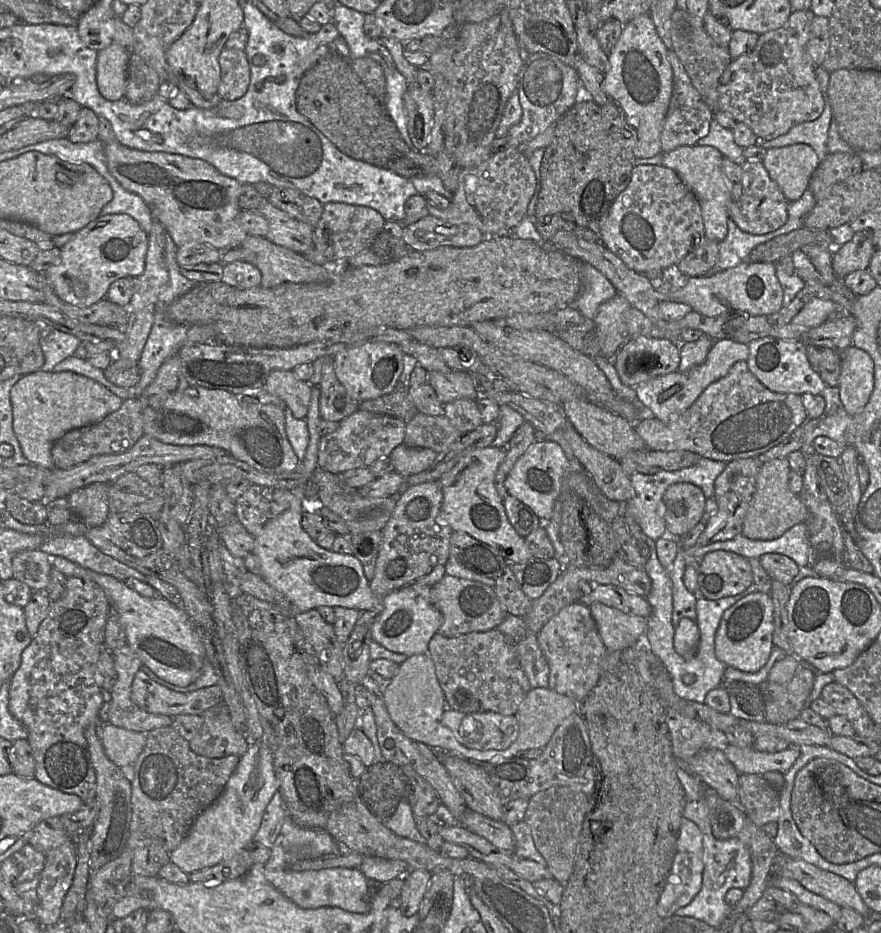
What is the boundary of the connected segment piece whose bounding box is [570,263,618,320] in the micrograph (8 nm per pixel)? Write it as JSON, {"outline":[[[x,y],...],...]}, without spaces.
{"outline":[[[581,263],[581,280],[580,293],[570,306],[594,320],[598,308],[618,291],[605,275],[589,263]]]}

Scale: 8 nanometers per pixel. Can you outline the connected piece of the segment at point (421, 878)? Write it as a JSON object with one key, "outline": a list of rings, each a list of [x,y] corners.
{"outline":[[[413,869],[406,875],[399,895],[402,902],[400,910],[405,916],[418,913],[430,878],[431,873],[423,869]]]}

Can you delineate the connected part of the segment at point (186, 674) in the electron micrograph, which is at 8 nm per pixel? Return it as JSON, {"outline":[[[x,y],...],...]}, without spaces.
{"outline":[[[48,555],[48,562],[66,578],[93,581],[104,591],[111,608],[118,616],[127,644],[146,668],[161,679],[180,687],[188,686],[196,680],[206,657],[205,648],[197,626],[181,605],[165,599],[143,597],[129,588],[124,581],[81,567],[60,556]]]}

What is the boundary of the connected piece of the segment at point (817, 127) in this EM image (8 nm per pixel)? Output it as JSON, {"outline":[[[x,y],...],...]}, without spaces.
{"outline":[[[822,65],[818,66],[816,67],[816,78],[824,100],[822,114],[813,121],[794,125],[787,133],[772,140],[759,140],[757,138],[758,145],[768,150],[803,143],[809,145],[815,151],[820,162],[827,156],[828,132],[832,121],[832,108],[828,97],[830,73]]]}

